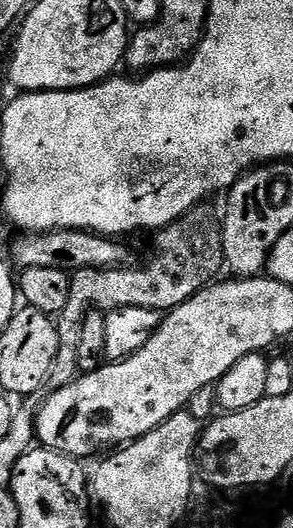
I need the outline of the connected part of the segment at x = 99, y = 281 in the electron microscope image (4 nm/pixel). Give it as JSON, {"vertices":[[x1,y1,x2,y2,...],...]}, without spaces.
{"vertices":[[200,204,183,218,178,218,155,238,155,259,148,266,138,268,116,268,114,270,77,270,70,275,69,304,57,315,59,327,59,351,51,382,56,387,67,386,79,377,79,333,89,308,104,312,121,308,149,308,166,312,176,310,185,300,212,285,224,269,223,228,217,214]]}

